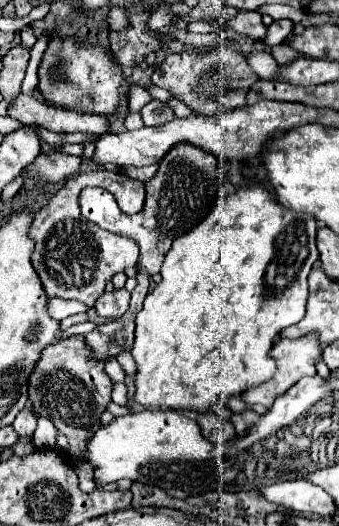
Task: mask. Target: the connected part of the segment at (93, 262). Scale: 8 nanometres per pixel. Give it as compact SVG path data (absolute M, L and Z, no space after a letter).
M95 169L89 173L73 175L71 179L67 179L63 189L35 215L29 227L29 237L35 243L31 263L43 283L45 293L49 297L77 299L91 309L95 307L95 301L105 293L105 285L113 279L115 273L137 265L139 247L131 239L109 233L81 215L79 193L85 187L103 187L111 191L117 199L119 209L127 215L133 215L143 209L145 183L139 179L131 179L121 171L107 169Z

